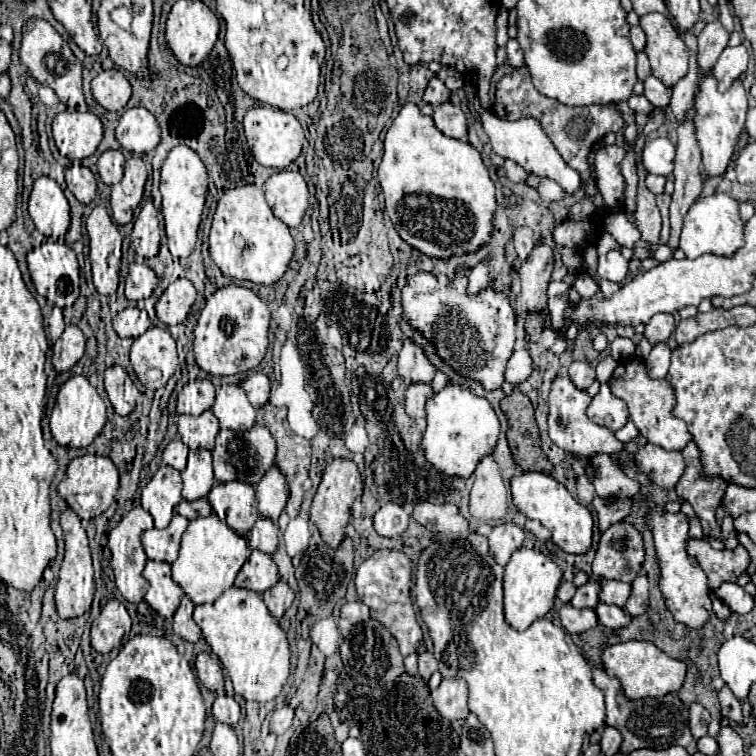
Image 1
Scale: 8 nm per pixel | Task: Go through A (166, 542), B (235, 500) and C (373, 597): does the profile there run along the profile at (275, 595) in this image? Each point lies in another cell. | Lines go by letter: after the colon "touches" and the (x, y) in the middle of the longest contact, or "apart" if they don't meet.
A: apart
B: apart
C: apart

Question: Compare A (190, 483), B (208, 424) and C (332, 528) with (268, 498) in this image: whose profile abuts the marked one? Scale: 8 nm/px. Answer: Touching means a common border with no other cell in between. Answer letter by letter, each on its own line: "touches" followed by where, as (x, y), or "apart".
A: apart
B: apart
C: apart

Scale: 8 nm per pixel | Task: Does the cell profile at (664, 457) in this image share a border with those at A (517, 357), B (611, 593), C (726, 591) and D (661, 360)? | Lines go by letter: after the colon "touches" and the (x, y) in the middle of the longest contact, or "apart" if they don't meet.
A: apart
B: apart
C: apart
D: apart

